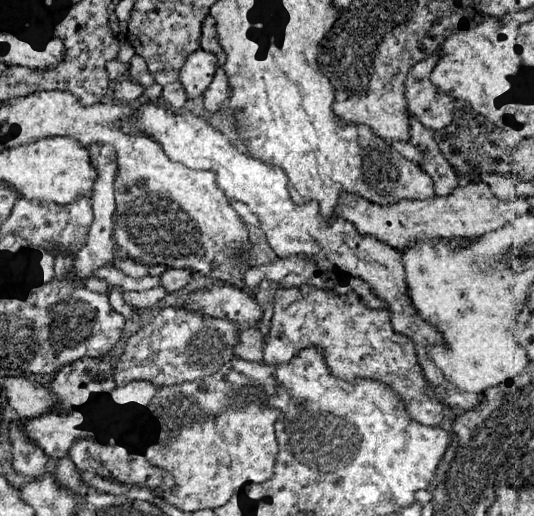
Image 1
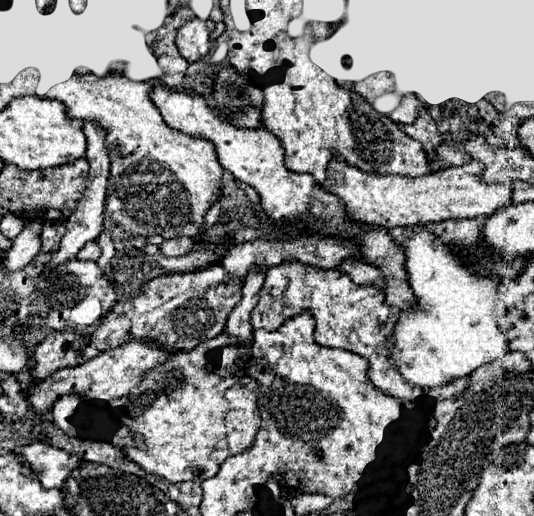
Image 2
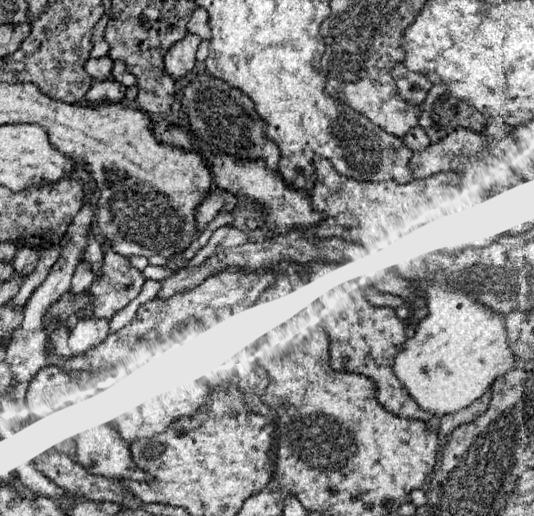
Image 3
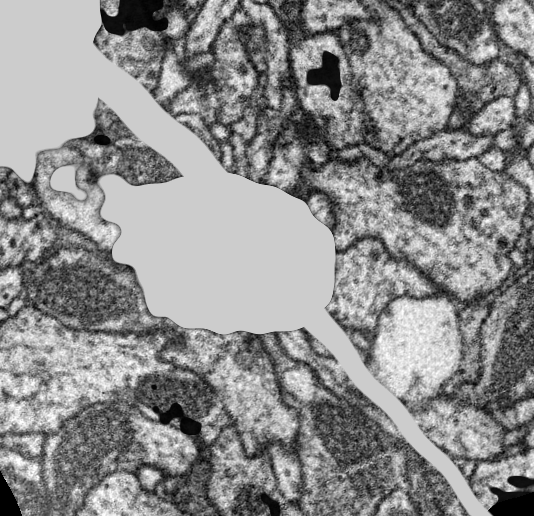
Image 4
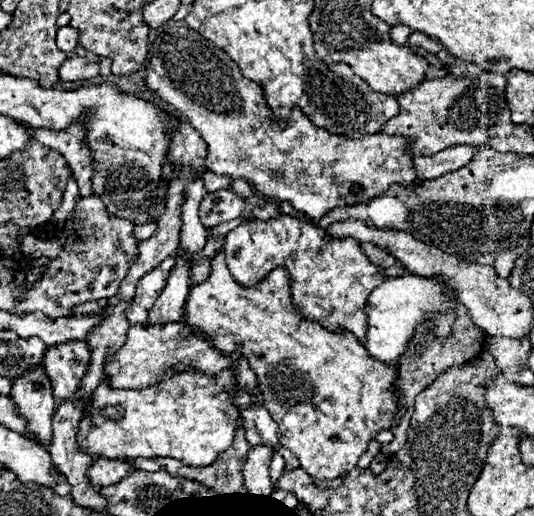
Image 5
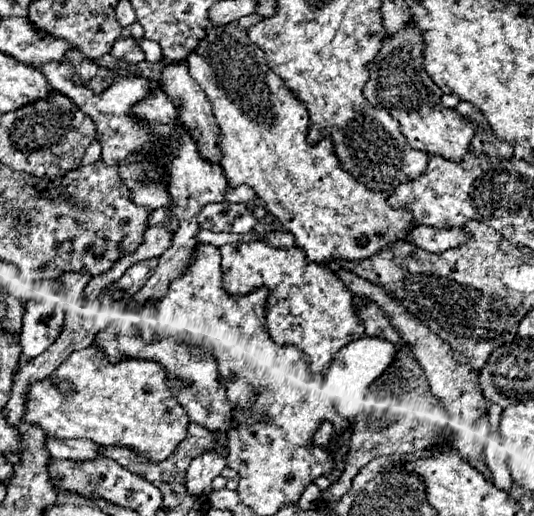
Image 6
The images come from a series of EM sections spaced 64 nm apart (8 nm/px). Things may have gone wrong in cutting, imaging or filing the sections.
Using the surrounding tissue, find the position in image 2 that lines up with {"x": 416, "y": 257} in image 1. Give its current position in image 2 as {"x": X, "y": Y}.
{"x": 409, "y": 237}

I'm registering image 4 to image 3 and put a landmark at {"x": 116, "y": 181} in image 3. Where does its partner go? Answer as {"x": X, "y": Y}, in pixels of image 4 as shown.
{"x": 106, "y": 163}

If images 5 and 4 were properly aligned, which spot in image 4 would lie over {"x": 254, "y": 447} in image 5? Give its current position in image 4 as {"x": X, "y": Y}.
{"x": 460, "y": 134}

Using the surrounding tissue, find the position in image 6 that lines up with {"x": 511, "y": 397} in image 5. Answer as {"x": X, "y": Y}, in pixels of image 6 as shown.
{"x": 463, "y": 486}

